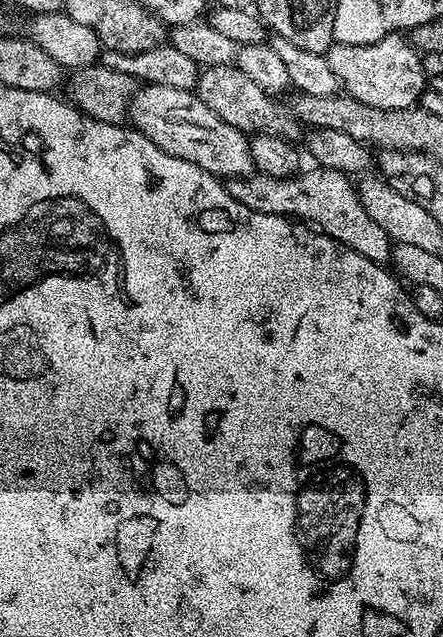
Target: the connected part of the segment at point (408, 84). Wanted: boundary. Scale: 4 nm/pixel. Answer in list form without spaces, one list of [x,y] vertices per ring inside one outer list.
[[[390,34],[384,40],[367,46],[335,42],[325,55],[332,72],[336,72],[341,89],[351,98],[372,104],[372,108],[408,108],[415,105],[421,99],[422,91],[427,89],[423,55],[402,38],[405,37]]]

